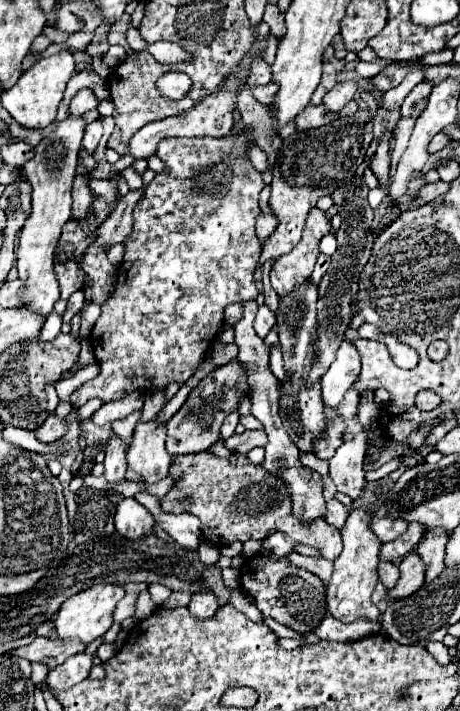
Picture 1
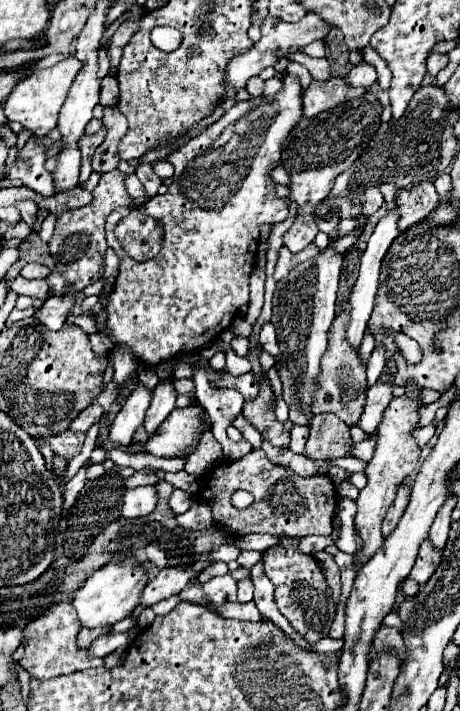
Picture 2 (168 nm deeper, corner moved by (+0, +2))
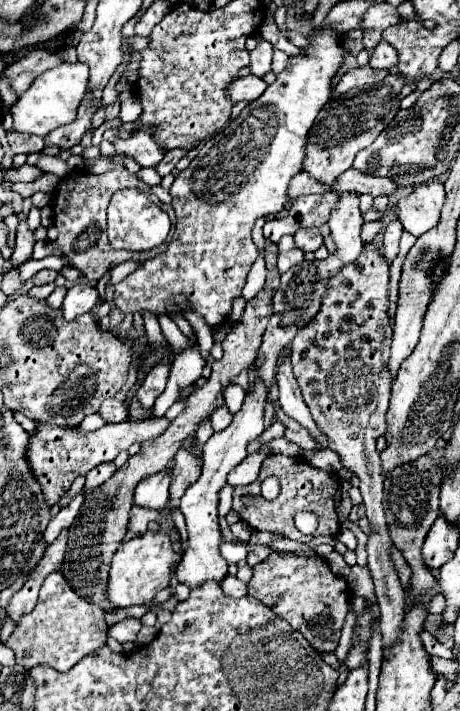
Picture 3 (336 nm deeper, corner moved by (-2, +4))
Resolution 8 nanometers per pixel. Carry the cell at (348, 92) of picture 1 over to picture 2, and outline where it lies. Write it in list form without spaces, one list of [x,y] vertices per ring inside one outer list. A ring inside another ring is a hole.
[[[361,62],[357,66],[351,68],[351,72],[347,74],[347,80],[349,80],[349,86],[373,86],[377,82],[377,72],[371,64],[367,62]]]

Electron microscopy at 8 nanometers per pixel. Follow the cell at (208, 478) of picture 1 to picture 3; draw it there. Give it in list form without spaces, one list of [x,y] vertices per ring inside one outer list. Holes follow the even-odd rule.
[[[271,454],[263,460],[263,466],[261,466],[261,472],[259,472],[259,478],[247,486],[237,486],[235,488],[235,494],[233,494],[233,510],[241,516],[241,520],[251,526],[253,530],[259,530],[259,532],[273,532],[273,534],[281,534],[281,536],[287,536],[287,538],[293,538],[293,540],[299,540],[301,532],[297,530],[295,526],[295,514],[297,512],[313,512],[317,518],[319,518],[319,526],[315,530],[315,534],[311,534],[309,538],[313,536],[321,536],[321,534],[337,534],[339,532],[339,518],[337,518],[337,510],[335,506],[331,506],[335,500],[335,492],[337,492],[337,476],[335,474],[329,474],[325,470],[319,470],[319,468],[313,468],[311,464],[307,464],[305,460],[301,458],[291,458],[291,456],[283,456],[283,454]],[[269,476],[275,476],[279,478],[281,482],[281,492],[275,500],[265,500],[261,496],[261,482]],[[245,494],[251,494],[251,496],[257,496],[255,502],[249,506],[249,508],[243,508],[241,504],[241,496]]]

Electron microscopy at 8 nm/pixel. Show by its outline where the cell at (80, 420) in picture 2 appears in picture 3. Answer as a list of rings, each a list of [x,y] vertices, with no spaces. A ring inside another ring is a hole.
[[[109,398],[101,404],[99,408],[99,416],[105,420],[105,422],[123,422],[129,412],[127,412],[127,404],[125,402],[119,402],[115,398]]]

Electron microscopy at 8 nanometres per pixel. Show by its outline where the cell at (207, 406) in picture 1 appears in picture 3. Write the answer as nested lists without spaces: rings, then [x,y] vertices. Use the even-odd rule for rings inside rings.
[[[149,418],[143,422],[119,422],[119,424],[105,424],[99,430],[93,430],[89,434],[79,434],[77,428],[57,428],[57,426],[37,426],[37,434],[31,436],[29,442],[29,466],[33,466],[33,474],[37,480],[41,480],[43,494],[47,502],[53,506],[65,490],[69,490],[71,482],[77,478],[77,474],[87,474],[101,462],[111,462],[117,454],[125,452],[131,444],[143,444],[149,440],[159,438],[171,420],[163,418]]]

